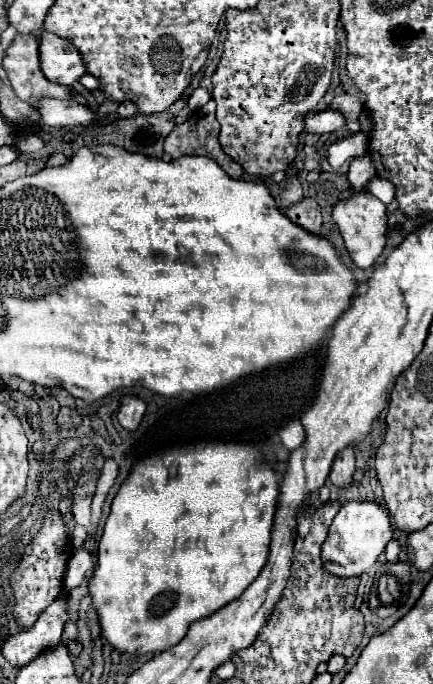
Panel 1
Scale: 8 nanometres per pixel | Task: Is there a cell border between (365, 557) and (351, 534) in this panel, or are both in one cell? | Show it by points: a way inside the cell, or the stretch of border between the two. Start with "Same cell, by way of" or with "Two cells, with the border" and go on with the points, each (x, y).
Same cell, by way of (358, 544)

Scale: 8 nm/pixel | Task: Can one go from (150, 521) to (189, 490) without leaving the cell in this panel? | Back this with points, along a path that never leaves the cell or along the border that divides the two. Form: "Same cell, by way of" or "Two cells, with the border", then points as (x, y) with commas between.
Same cell, by way of (167, 504)

